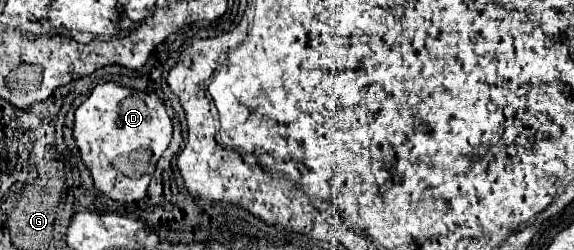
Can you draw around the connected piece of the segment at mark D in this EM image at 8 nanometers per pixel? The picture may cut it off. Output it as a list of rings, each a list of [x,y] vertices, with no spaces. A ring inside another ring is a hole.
[[[106,82],[106,84],[98,84],[92,90],[90,98],[86,102],[82,102],[80,108],[76,110],[74,138],[80,148],[82,160],[94,178],[94,186],[102,194],[106,194],[108,198],[118,200],[118,202],[142,200],[146,194],[146,184],[150,184],[150,178],[156,170],[156,164],[158,164],[162,152],[170,144],[172,120],[166,110],[166,104],[158,96],[120,86],[116,82]]]

